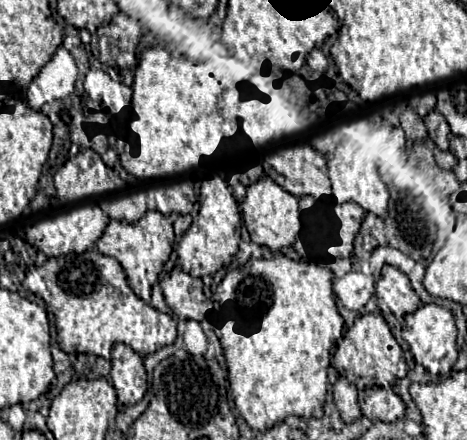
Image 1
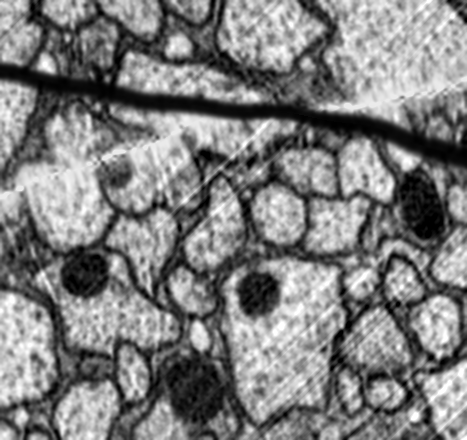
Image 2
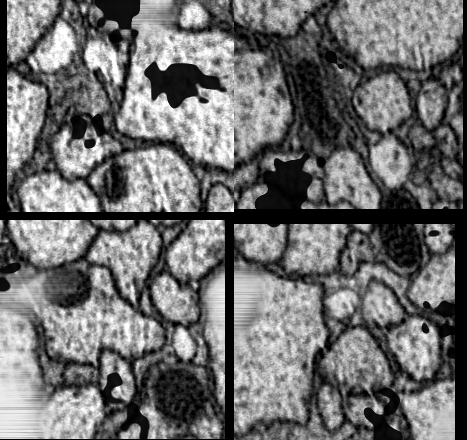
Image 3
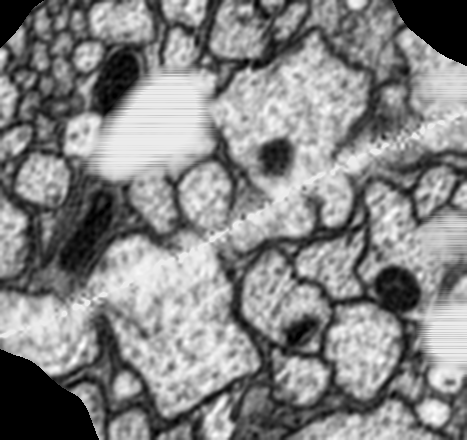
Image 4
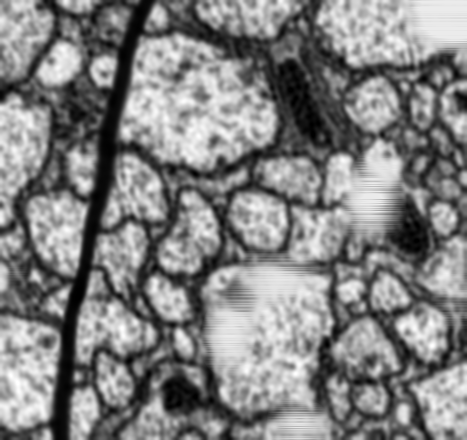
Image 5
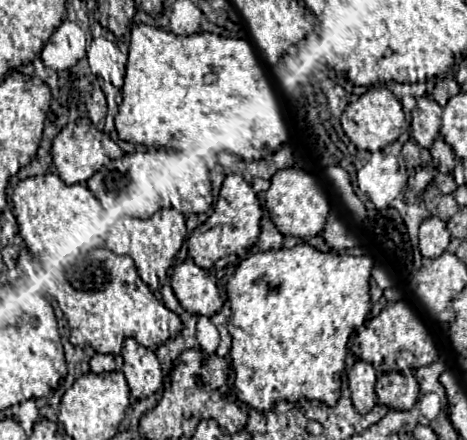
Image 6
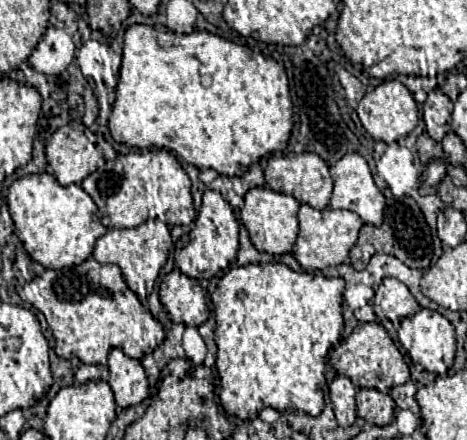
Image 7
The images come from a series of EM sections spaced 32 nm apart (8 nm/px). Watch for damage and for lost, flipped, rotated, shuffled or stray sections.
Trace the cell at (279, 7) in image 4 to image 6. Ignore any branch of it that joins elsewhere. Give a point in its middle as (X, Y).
(400, 392)

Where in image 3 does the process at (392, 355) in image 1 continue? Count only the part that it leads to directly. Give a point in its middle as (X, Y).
(357, 352)

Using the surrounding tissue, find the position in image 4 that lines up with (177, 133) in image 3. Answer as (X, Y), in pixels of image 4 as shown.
(225, 317)

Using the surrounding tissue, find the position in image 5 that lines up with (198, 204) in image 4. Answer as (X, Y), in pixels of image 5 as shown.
(255, 209)

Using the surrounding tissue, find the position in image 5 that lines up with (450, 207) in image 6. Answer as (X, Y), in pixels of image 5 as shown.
(454, 189)

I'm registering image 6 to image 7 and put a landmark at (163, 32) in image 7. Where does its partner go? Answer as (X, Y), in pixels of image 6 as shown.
(165, 33)

